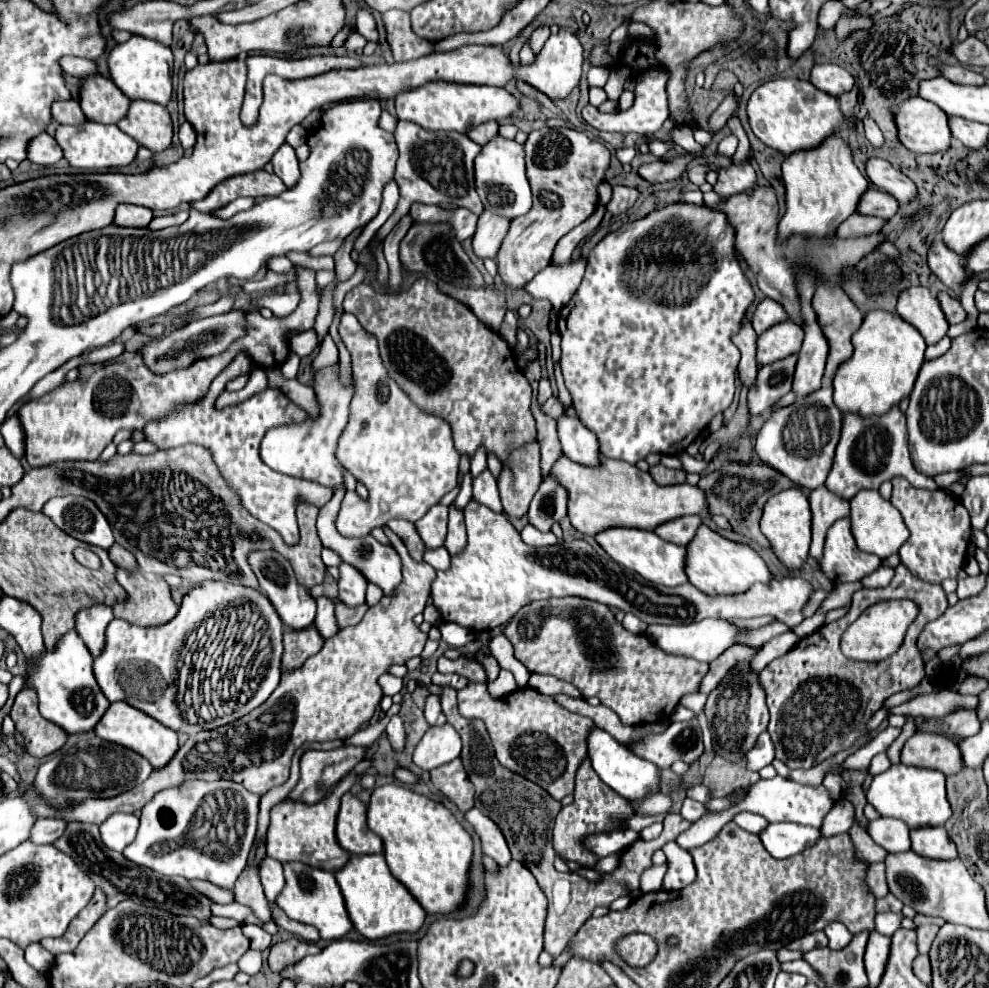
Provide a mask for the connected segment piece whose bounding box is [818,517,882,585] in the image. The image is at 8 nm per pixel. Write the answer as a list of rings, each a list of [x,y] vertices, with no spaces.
[[[838,519],[826,535],[824,543],[824,555],[818,561],[818,569],[824,573],[824,577],[834,583],[854,583],[864,579],[866,575],[874,573],[882,565],[880,557],[874,557],[870,553],[862,553],[854,537],[850,533],[850,519]]]

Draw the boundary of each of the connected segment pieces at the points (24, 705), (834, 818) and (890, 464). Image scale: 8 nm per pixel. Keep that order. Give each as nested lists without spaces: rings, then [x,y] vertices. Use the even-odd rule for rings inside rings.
[[[22,689],[16,695],[16,701],[12,705],[12,721],[16,729],[26,739],[26,751],[32,757],[46,757],[58,749],[68,739],[68,733],[62,733],[58,725],[46,721],[38,711],[38,699],[34,689]]]
[[[842,799],[824,817],[822,827],[820,827],[820,833],[824,837],[846,833],[850,829],[850,823],[852,821],[854,821],[854,807],[852,807],[852,803],[848,799]]]
[[[890,409],[886,417],[858,417],[856,413],[842,415],[842,433],[836,447],[836,457],[832,471],[826,479],[826,487],[838,493],[844,499],[852,499],[862,489],[878,489],[884,481],[902,475],[918,489],[938,489],[932,477],[916,473],[908,453],[908,431],[906,431],[906,417],[898,409]]]

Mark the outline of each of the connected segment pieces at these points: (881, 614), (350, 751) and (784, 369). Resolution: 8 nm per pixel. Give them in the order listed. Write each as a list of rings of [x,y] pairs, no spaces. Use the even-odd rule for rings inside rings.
[[[886,601],[866,609],[842,635],[842,653],[858,661],[880,661],[900,649],[908,625],[916,619],[918,607],[912,601]]]
[[[344,745],[332,751],[306,751],[300,759],[300,781],[288,795],[290,799],[302,799],[316,803],[324,799],[328,789],[356,767],[368,755],[368,747]]]
[[[790,355],[786,359],[774,361],[772,365],[764,365],[758,369],[754,389],[748,391],[750,415],[760,415],[768,411],[782,395],[792,389],[796,359],[798,355]]]

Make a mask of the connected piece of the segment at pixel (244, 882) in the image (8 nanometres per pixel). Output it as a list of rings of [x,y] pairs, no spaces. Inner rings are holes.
[[[260,843],[258,847],[258,853],[256,853],[256,861],[252,863],[250,869],[246,869],[240,879],[236,881],[236,887],[234,887],[234,893],[236,893],[236,901],[238,903],[244,903],[248,907],[252,907],[252,911],[262,919],[262,921],[270,921],[270,905],[264,897],[264,891],[262,891],[262,885],[260,885],[260,877],[258,877],[258,863],[260,859],[266,857],[264,853],[264,843]]]

